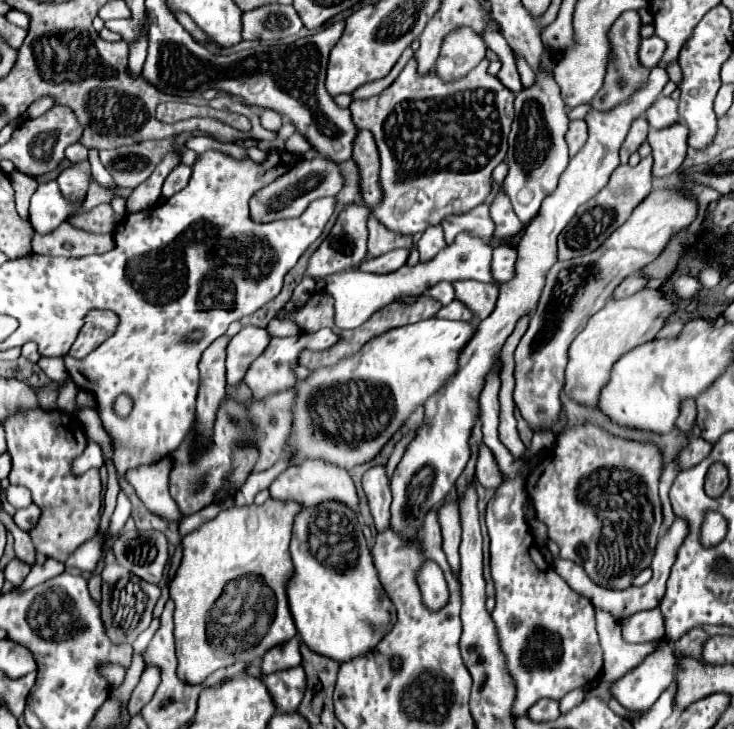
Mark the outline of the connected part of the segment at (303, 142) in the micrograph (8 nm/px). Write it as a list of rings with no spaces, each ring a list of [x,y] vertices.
[[[295,132],[295,134],[285,142],[285,148],[287,148],[289,152],[303,154],[303,152],[311,150],[311,144],[309,144],[309,140],[307,140],[303,134],[297,134],[297,132]]]

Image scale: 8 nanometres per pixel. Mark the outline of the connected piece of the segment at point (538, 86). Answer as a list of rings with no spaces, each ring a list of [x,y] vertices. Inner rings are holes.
[[[537,74],[535,86],[521,90],[515,98],[515,120],[509,134],[509,174],[501,184],[513,210],[521,222],[529,222],[537,212],[545,196],[549,196],[557,184],[561,172],[569,164],[569,152],[565,142],[565,130],[569,128],[569,118],[565,102],[561,98],[559,86],[547,74]]]

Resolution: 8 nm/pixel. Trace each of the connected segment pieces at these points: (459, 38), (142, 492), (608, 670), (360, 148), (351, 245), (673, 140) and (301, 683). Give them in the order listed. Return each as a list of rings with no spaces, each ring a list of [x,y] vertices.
[[[469,26],[463,30],[453,30],[453,34],[449,34],[441,46],[435,72],[445,82],[461,78],[485,58],[485,52],[487,44],[481,34],[473,34]]]
[[[169,458],[151,466],[137,466],[129,470],[125,480],[135,488],[141,502],[155,516],[163,516],[165,520],[181,520],[183,514],[177,510],[173,498],[169,496]]]
[[[595,608],[597,618],[597,632],[601,640],[601,648],[605,654],[603,664],[603,678],[605,680],[617,680],[625,676],[629,670],[639,666],[649,652],[655,650],[659,642],[647,642],[647,644],[629,644],[623,640],[621,626],[617,618],[603,608]]]
[[[359,130],[353,146],[353,160],[361,168],[361,190],[363,200],[369,206],[381,202],[381,182],[379,182],[379,150],[369,130]]]
[[[355,204],[347,206],[339,214],[329,236],[311,254],[305,274],[311,278],[325,278],[325,276],[335,274],[335,272],[357,268],[365,260],[365,252],[367,252],[367,214],[369,214],[369,208],[365,208],[365,206],[355,206]]]
[[[675,124],[665,130],[651,130],[649,132],[649,144],[653,148],[653,176],[665,178],[677,172],[687,156],[687,142],[689,130],[685,124]]]
[[[301,666],[273,672],[267,676],[265,684],[277,708],[285,712],[297,710],[301,698],[305,696],[305,672],[301,670]]]

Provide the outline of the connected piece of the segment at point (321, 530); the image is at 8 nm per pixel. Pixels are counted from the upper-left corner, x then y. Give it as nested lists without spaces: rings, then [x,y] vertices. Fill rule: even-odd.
[[[323,502],[323,504],[313,506],[313,508],[303,508],[301,514],[295,518],[295,528],[293,528],[293,538],[291,538],[291,558],[293,558],[293,564],[295,564],[295,574],[289,580],[287,592],[289,592],[289,608],[291,608],[291,614],[293,614],[293,620],[295,620],[301,642],[305,642],[313,652],[325,654],[325,658],[333,658],[339,664],[349,662],[349,658],[359,658],[361,654],[369,654],[371,650],[375,650],[375,646],[383,638],[383,630],[391,622],[391,612],[389,612],[391,598],[385,594],[385,588],[381,586],[381,582],[377,578],[377,570],[373,566],[373,556],[371,556],[371,550],[365,542],[365,536],[361,532],[361,524],[359,524],[357,516],[347,506],[343,506],[339,502]]]

